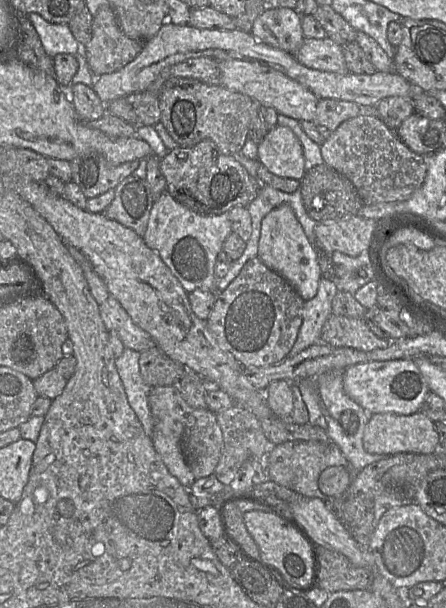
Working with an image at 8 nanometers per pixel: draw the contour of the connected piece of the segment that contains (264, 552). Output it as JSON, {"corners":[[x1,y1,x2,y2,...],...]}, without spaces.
{"corners":[[260,510,247,511,244,523,260,550,260,561,269,568,277,569,291,584,289,587,301,589,310,584,314,576,314,555,303,536,293,523,276,513]]}

